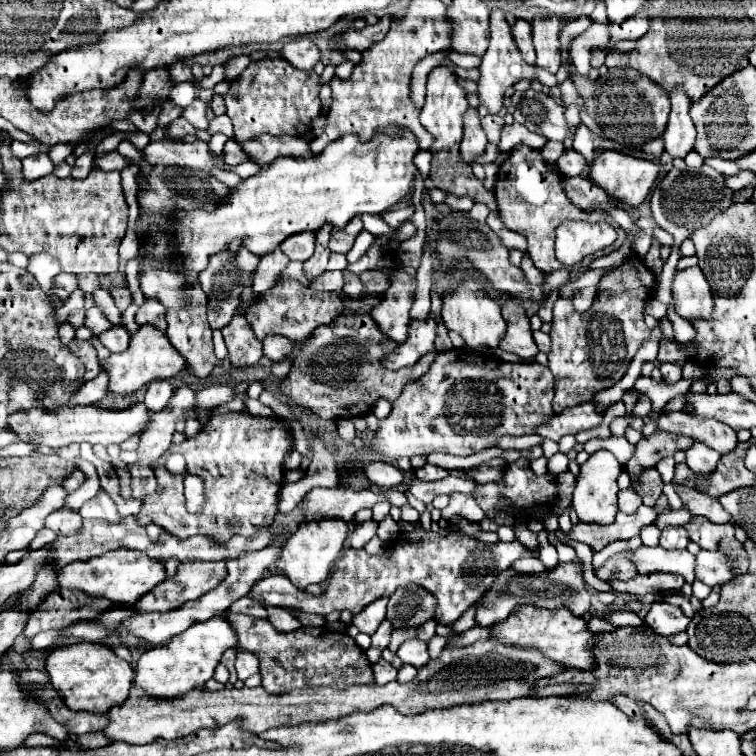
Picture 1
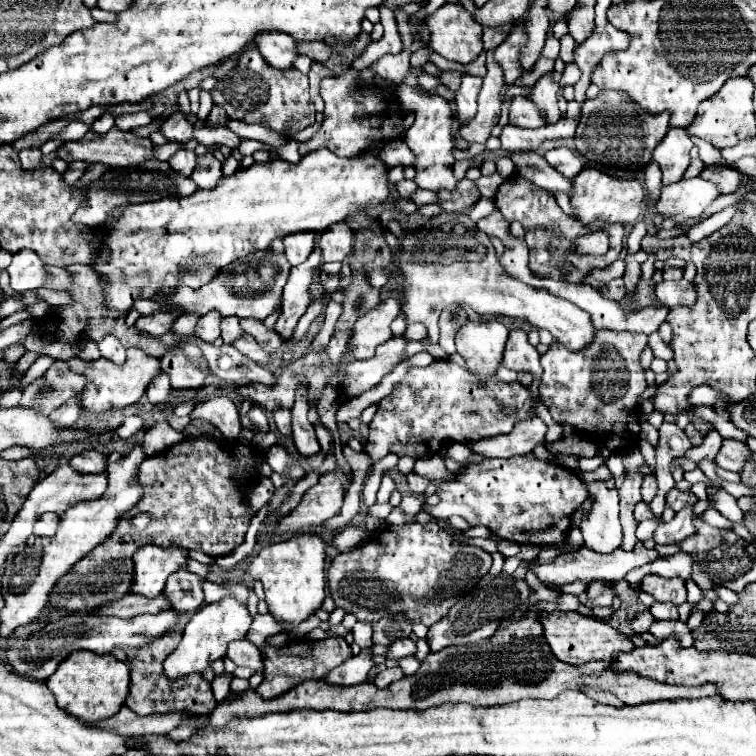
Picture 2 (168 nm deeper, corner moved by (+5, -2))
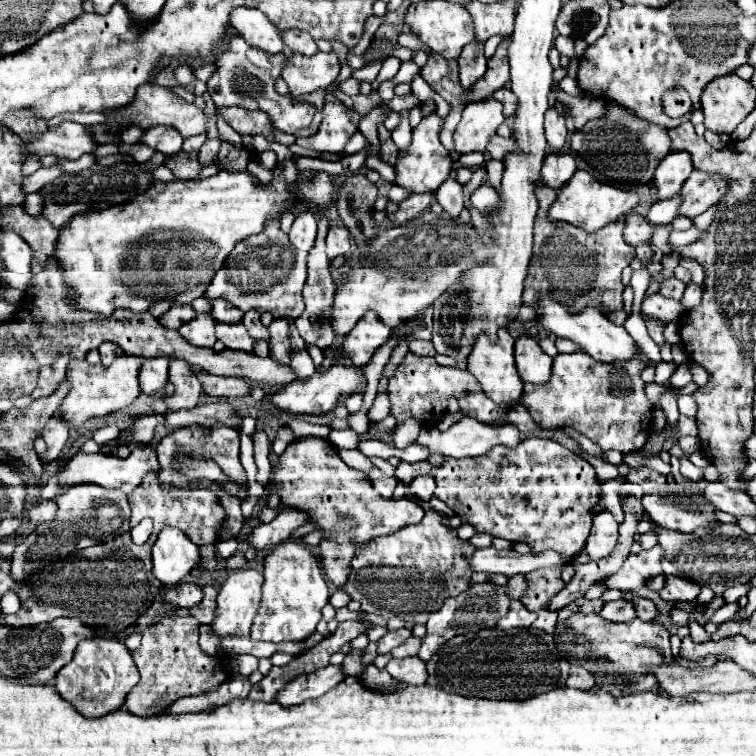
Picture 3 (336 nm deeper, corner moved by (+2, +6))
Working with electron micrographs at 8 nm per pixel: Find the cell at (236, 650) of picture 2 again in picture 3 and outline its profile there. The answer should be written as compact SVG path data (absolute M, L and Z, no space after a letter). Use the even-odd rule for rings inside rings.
M288 539L276 545L264 559L264 585L260 611L252 623L252 641L298 641L316 631L316 623L322 617L322 607L328 603L328 585L320 557L316 557L308 545L300 539Z

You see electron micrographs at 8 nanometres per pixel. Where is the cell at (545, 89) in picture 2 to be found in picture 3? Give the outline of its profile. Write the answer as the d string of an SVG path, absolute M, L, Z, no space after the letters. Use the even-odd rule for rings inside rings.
M558 103L546 111L544 131L546 131L546 141L552 147L552 151L562 151L568 129L566 129L566 119L562 117L562 113L558 113Z

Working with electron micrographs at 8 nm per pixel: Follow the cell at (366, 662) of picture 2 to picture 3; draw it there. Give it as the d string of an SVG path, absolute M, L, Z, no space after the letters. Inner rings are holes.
M326 665L322 671L298 675L298 679L292 679L280 693L278 693L278 703L290 707L298 705L306 699L316 699L330 691L332 687L344 683L346 675L342 671L342 665Z

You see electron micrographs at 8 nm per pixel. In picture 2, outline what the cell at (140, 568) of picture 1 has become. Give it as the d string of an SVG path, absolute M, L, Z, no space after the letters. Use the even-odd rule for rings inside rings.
M145 545L135 555L135 581L131 593L145 597L159 597L163 593L165 581L171 573L187 567L187 551L179 547L157 547Z

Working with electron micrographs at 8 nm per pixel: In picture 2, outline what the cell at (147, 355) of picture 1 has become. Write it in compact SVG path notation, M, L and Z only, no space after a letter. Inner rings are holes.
M127 349L127 361L123 365L115 365L107 359L83 361L79 357L73 357L69 359L69 367L71 371L81 373L87 379L79 403L85 411L93 411L93 413L101 413L107 409L121 409L121 407L137 403L143 397L147 383L161 371L159 359L147 357L141 349Z

